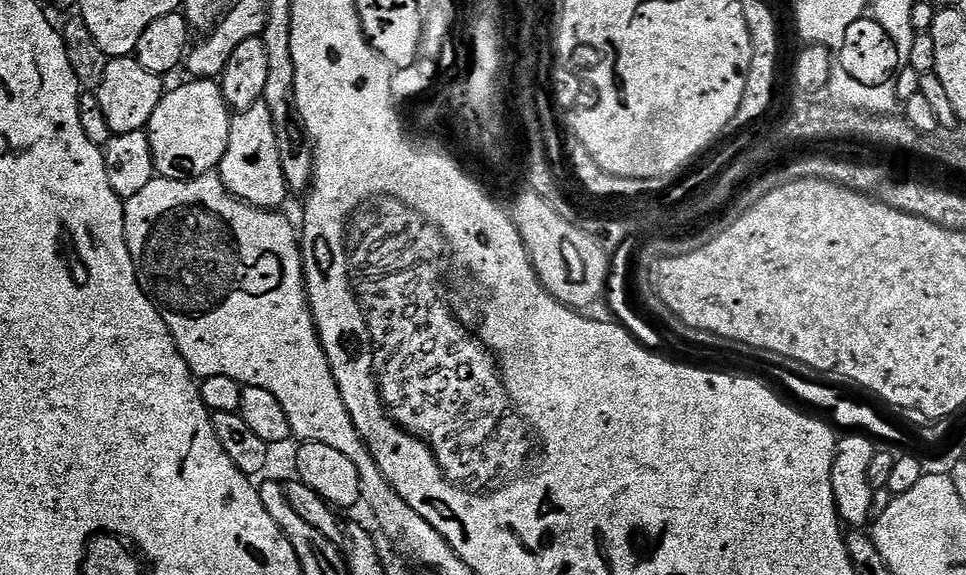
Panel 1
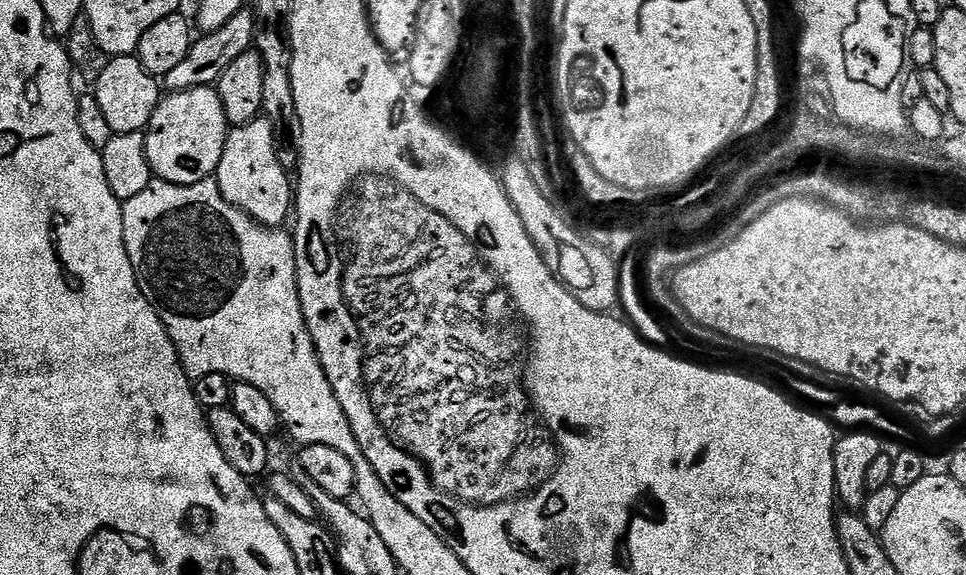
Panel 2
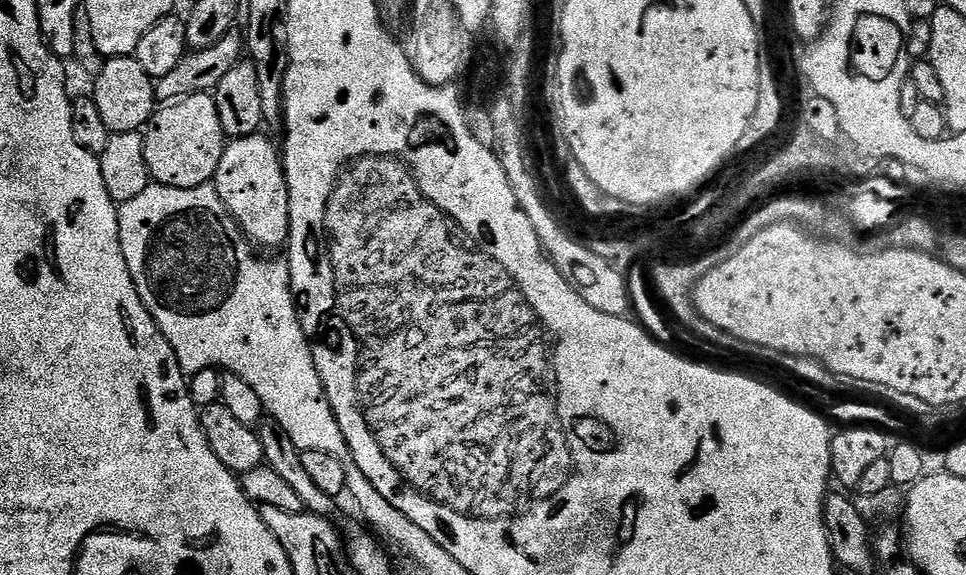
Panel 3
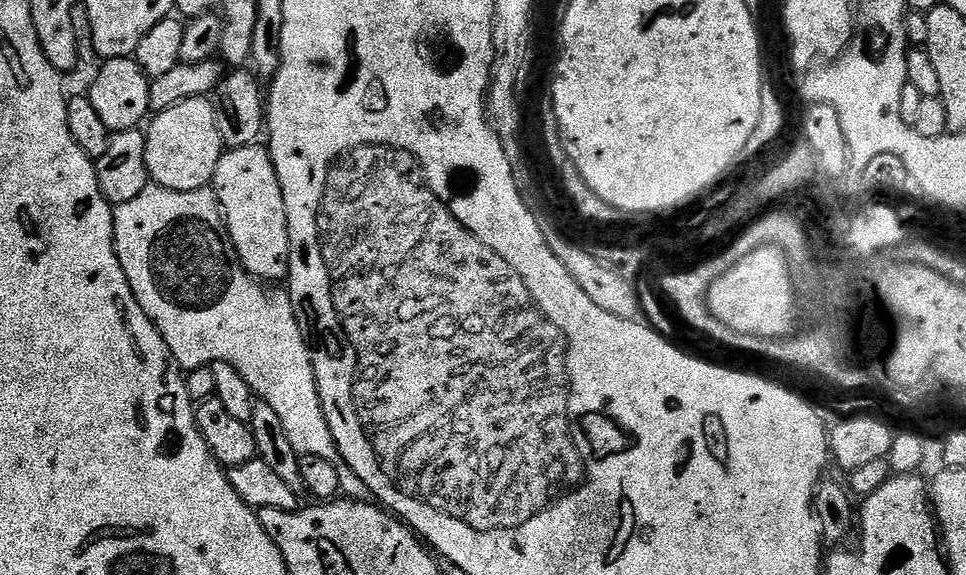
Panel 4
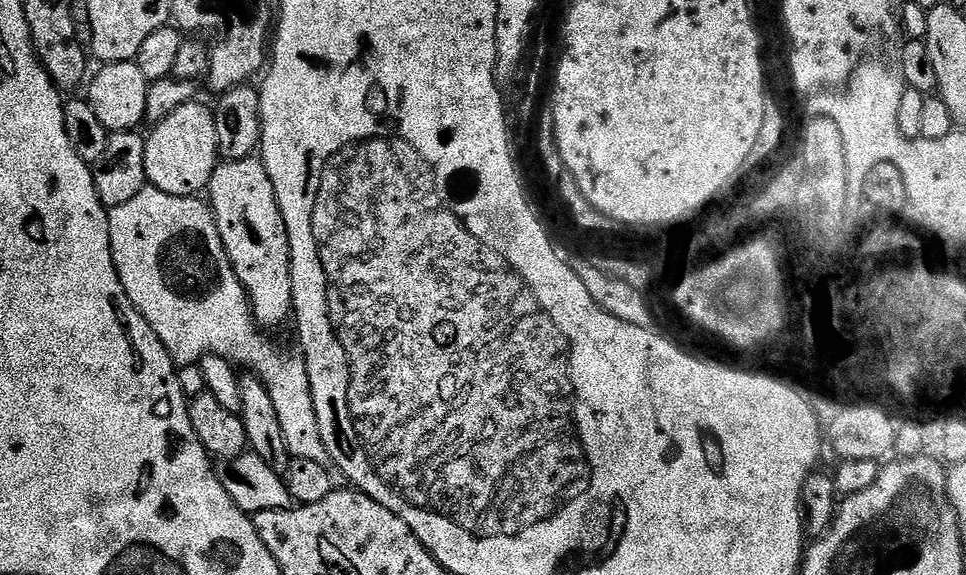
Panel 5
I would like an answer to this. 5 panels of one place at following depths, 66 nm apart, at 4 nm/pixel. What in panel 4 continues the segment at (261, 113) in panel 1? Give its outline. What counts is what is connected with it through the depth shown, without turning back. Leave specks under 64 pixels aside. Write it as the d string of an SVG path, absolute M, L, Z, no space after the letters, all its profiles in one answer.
M257 142L221 152L210 187L216 194L220 211L224 213L226 235L235 259L255 280L283 281L288 274L290 234L282 186L267 147Z

